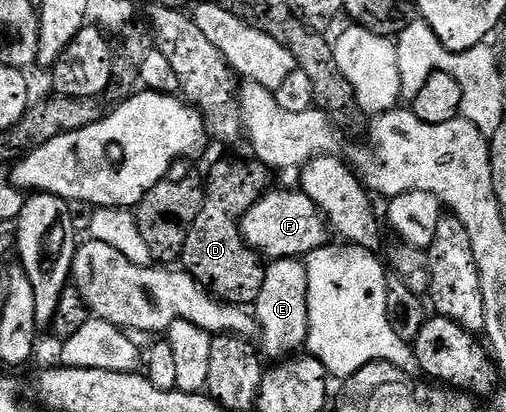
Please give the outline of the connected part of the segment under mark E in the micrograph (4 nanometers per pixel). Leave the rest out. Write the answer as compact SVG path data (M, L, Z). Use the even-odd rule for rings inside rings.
M300 258L278 259L266 266L263 289L259 289L255 304L255 318L259 328L259 340L261 339L260 350L266 356L269 354L273 361L296 356L306 346L309 338L307 293L307 269Z

